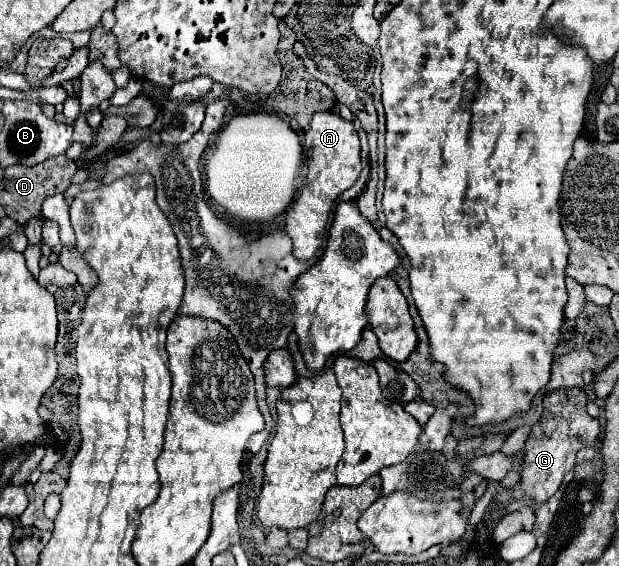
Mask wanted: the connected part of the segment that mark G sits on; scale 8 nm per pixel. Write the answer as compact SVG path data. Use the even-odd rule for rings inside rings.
M558 388L544 396L544 414L532 426L524 448L524 470L520 488L526 498L532 498L536 506L544 504L556 494L566 472L576 464L576 452L594 446L600 440L600 422L586 412L586 392L582 388Z

